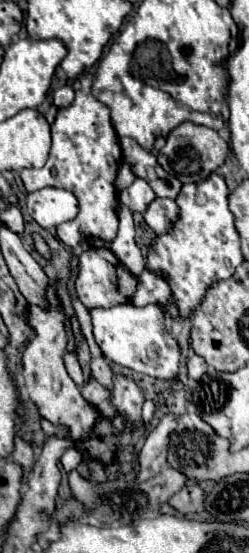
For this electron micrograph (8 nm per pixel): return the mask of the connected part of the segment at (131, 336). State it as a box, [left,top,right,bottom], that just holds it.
[91,304,181,380]

